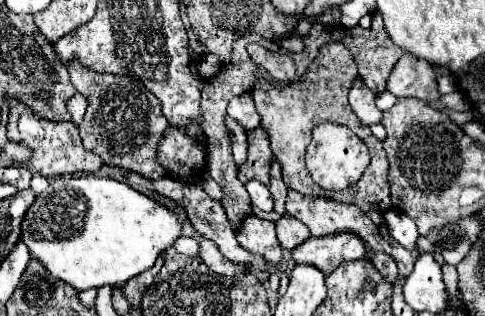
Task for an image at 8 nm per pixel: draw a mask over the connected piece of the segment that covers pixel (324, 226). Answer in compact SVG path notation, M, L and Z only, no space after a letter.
M289 190L285 210L287 210L287 216L297 218L299 222L303 222L311 230L311 236L329 236L329 234L339 234L339 232L351 232L351 234L357 234L359 238L365 240L369 252L389 254L397 262L399 274L403 278L407 278L411 274L411 270L413 270L413 264L415 264L419 252L411 252L411 250L403 248L395 238L391 238L391 234L387 232L385 218L379 212L367 212L365 214L355 204L339 204L339 202L333 202L333 200L327 200L327 198L303 196L303 194L295 192L295 190Z

